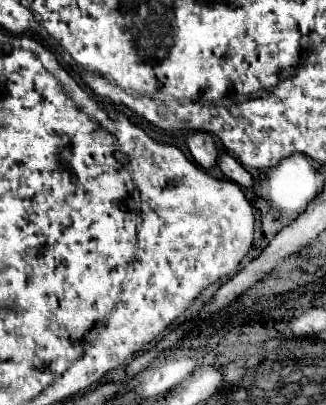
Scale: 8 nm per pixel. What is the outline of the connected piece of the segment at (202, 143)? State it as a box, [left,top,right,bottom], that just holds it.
[188,133,218,169]

